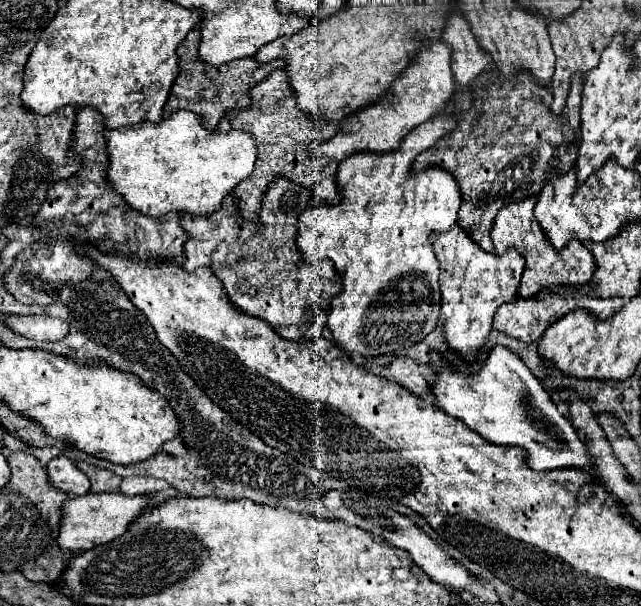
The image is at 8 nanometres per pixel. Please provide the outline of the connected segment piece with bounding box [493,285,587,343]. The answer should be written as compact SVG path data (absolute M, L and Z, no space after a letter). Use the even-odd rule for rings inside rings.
M555 285L555 287L553 287L553 293L547 295L547 297L545 297L543 291L537 293L537 295L533 295L533 297L527 297L527 299L519 295L515 301L503 303L503 305L495 311L493 327L499 329L499 331L509 333L509 335L513 335L513 337L519 337L519 339L525 341L525 343L533 343L533 341L537 341L537 339L543 335L543 331L547 329L549 323L557 321L559 317L563 317L563 315L569 313L571 309L579 307L579 301L585 301L585 299L587 299L585 287L565 287L565 285ZM563 291L567 291L569 297L563 297L563 295L561 295Z

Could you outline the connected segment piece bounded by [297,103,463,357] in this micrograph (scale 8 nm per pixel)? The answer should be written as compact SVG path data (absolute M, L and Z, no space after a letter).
M449 103L445 111L437 113L421 127L415 127L397 151L359 151L349 155L339 163L337 171L337 185L343 193L341 201L337 205L323 203L323 209L317 205L299 217L299 249L313 263L321 263L329 257L343 277L343 289L331 301L327 327L333 333L333 341L349 355L359 353L363 357L373 357L383 353L399 353L419 343L439 323L439 261L435 261L435 251L431 249L431 233L445 231L457 221L457 211L463 199L455 175L449 175L449 171L439 165L427 165L421 171L415 171L413 161L419 153L431 147L435 139L455 129L457 119L459 113L453 109L453 103Z

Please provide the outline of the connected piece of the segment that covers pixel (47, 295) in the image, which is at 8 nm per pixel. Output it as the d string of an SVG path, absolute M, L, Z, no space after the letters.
M83 107L77 111L77 127L75 127L75 151L83 157L83 167L69 179L69 185L53 185L47 191L47 199L43 201L37 213L37 225L47 231L45 243L35 243L31 249L19 253L11 271L5 273L7 291L15 295L21 303L35 305L47 303L53 299L53 293L59 285L77 283L91 275L91 261L81 257L81 249L71 243L71 239L85 243L95 241L93 245L107 253L119 255L137 255L141 259L151 257L183 257L183 243L187 241L187 233L183 231L173 215L165 215L159 219L143 217L135 213L123 197L119 197L111 185L107 185L107 139L103 131L107 129L105 117L91 107Z

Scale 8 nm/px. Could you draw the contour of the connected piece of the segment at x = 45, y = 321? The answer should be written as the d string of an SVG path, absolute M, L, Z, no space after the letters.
M9 317L7 323L15 333L37 341L63 339L65 333L69 331L65 321L51 319L51 317Z

